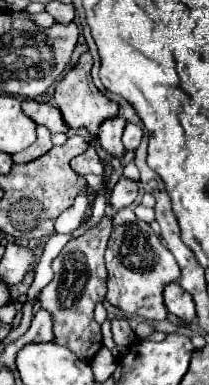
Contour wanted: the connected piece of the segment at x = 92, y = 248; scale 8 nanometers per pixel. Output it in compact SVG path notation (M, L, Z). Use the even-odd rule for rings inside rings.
M103 217L95 227L87 229L81 237L71 239L53 261L53 271L55 271L53 281L39 293L41 307L51 313L55 323L53 325L55 343L71 351L83 351L83 361L87 363L103 347L101 327L93 319L93 309L99 301L105 299L107 293L107 269L105 269L103 253L111 231L113 231L111 219Z

